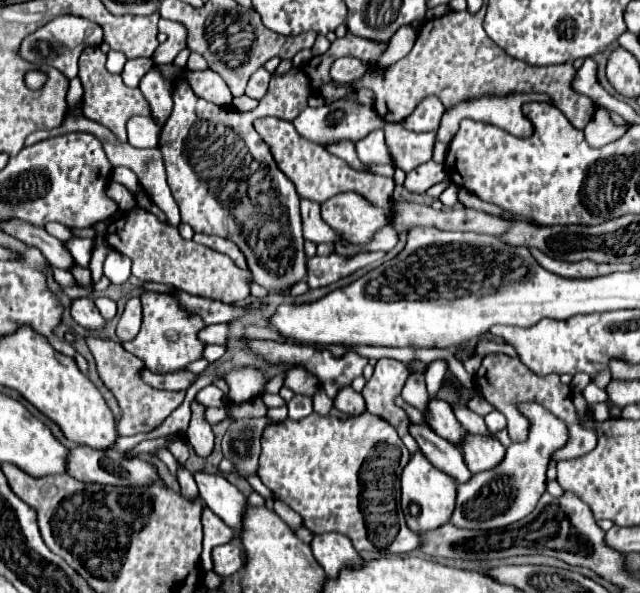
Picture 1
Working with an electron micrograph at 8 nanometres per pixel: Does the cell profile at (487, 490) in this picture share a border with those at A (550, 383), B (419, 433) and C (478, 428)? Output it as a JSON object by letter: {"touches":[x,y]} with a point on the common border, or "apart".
{"A":{"touches":[529,423]},"B":{"touches":[464,482]},"C":"apart"}

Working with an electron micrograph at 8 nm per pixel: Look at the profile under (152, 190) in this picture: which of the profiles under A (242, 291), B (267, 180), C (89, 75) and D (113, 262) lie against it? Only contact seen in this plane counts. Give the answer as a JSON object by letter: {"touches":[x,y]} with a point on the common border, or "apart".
{"A":{"touches":[171,224]},"B":{"touches":[168,183]},"C":{"touches":[106,128]},"D":"apart"}

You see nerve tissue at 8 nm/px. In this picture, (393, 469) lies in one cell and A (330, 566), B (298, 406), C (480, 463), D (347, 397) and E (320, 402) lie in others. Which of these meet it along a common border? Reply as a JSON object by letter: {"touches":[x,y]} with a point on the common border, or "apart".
{"A":{"touches":[342,534]},"B":{"touches":[301,418]},"C":"apart","D":{"touches":[357,414]},"E":{"touches":[320,414]}}

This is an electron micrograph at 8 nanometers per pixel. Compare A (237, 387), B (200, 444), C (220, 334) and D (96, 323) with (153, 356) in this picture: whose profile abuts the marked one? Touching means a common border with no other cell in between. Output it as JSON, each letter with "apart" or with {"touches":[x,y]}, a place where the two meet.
{"A":"apart","B":"apart","C":{"touches":[198,337]},"D":"apart"}

